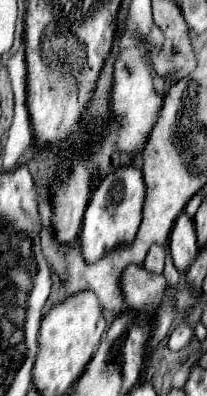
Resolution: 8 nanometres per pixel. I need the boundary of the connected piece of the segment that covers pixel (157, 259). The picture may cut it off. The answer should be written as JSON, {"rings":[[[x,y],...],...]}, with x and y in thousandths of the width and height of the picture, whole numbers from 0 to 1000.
{"rings":[[[734,616],[715,641],[705,641],[705,657],[696,657],[696,677],[725,682],[725,687],[754,687],[773,692],[792,682],[792,652],[802,652],[802,631],[783,616]]]}

